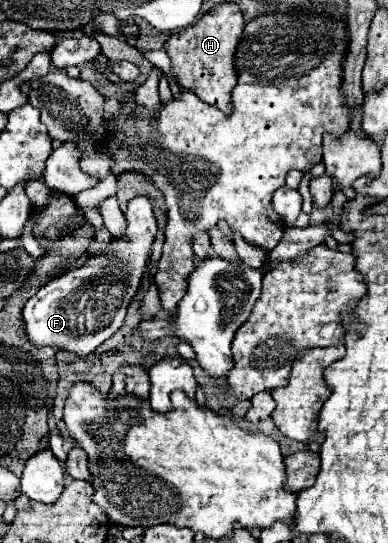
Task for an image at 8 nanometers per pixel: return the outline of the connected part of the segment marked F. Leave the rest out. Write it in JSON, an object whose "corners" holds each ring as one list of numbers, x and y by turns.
{"corners":[[135,197,123,215,127,229,113,239,113,243,123,243,121,247,105,247,81,267,69,269,61,277,53,277,25,303,23,321,27,337,37,347,51,345,55,349,67,349,77,357,87,357,123,325,127,307,141,287,141,277,147,269,151,245,157,235,157,221,147,197]]}

